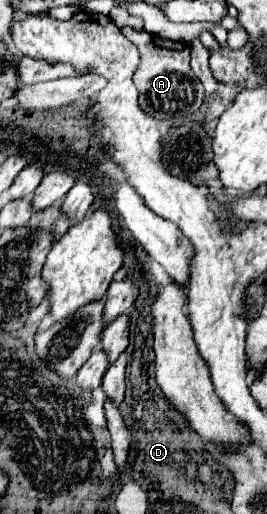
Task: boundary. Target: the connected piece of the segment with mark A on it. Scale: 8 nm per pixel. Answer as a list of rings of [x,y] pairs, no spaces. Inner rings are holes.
[[[122,27],[120,29],[126,39],[130,39],[138,51],[140,51],[140,67],[134,73],[134,85],[140,91],[140,107],[146,115],[152,115],[154,119],[168,119],[168,117],[180,117],[180,115],[192,115],[200,109],[204,103],[204,87],[196,75],[192,75],[190,69],[190,51],[186,43],[162,39],[158,35],[152,35],[144,29],[132,29]]]

